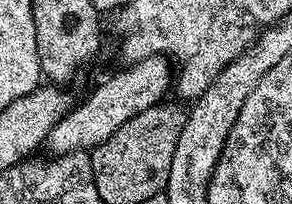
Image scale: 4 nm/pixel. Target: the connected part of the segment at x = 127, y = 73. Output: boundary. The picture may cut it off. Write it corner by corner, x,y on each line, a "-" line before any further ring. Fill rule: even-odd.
160,54
145,56
125,67
129,68
107,77
82,104
74,103
69,113
49,131
47,148
53,151
50,153
54,157
97,148
107,142
107,138
111,138
127,118
135,118
135,114
166,99
165,90
171,86
171,64
166,57

